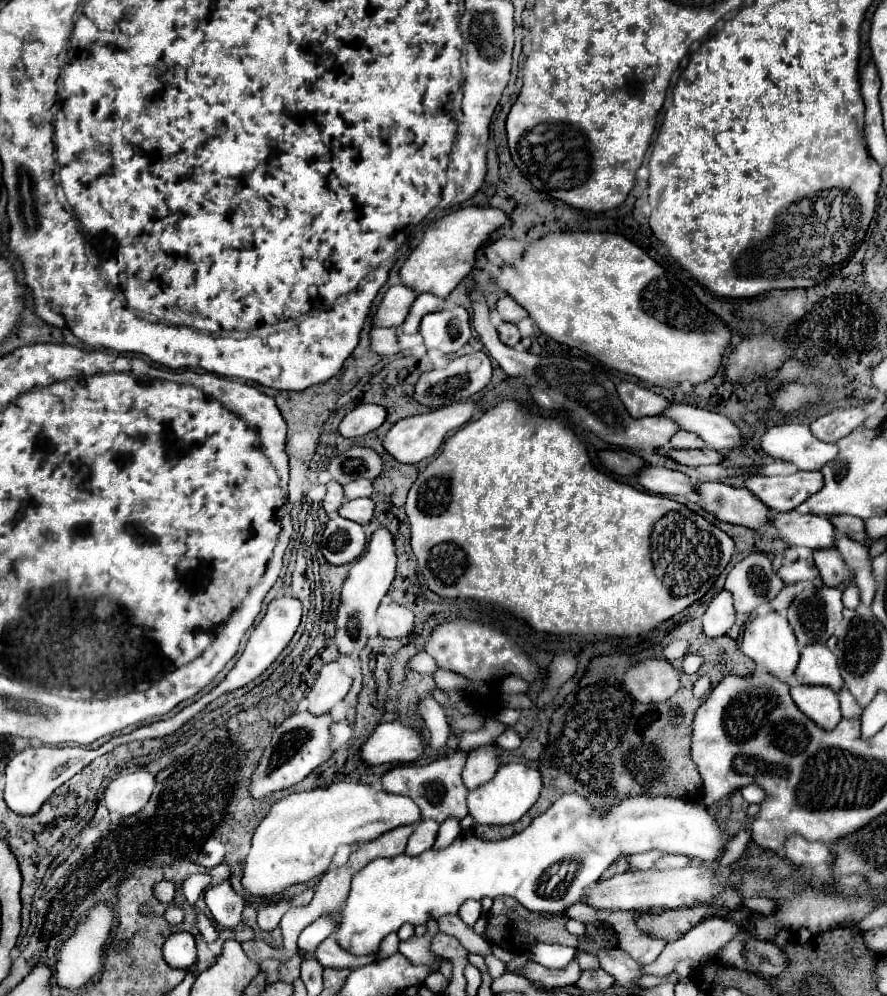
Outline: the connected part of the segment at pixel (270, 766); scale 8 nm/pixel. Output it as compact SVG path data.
M295 712L281 726L277 726L273 732L271 744L265 748L261 762L259 762L257 770L253 772L251 786L249 786L251 796L263 798L271 792L291 788L291 786L299 784L303 778L307 778L317 766L327 762L333 754L331 724L333 724L333 718L329 712L321 714L321 716L315 716L311 712Z

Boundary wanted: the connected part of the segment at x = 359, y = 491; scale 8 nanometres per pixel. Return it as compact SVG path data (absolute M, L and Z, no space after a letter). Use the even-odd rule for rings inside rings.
M355 480L343 486L345 490L345 500L353 500L353 498L367 498L373 492L373 486L369 480Z

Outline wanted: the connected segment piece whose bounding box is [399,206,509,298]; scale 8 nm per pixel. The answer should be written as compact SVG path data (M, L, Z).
M489 206L461 208L429 224L421 244L413 250L413 254L407 258L407 262L399 272L403 284L417 290L419 294L433 292L439 298L447 298L457 288L457 284L473 272L477 250L491 238L493 232L497 232L507 224L509 224L509 216L503 210Z

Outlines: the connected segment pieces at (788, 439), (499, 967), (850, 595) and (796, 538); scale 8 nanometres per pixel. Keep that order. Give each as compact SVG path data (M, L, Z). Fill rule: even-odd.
M779 424L769 428L759 448L773 458L781 458L799 466L799 470L819 470L837 456L837 446L813 438L807 424Z
M494 955L484 956L487 967L489 968L489 973L492 980L501 976L501 972L505 970L505 964L501 960L497 959Z
M849 584L843 590L843 606L845 608L857 608L859 606L859 590L855 584Z
M791 510L785 514L773 514L773 522L769 526L775 530L775 538L785 540L789 546L819 550L831 548L835 542L835 528L825 516Z

